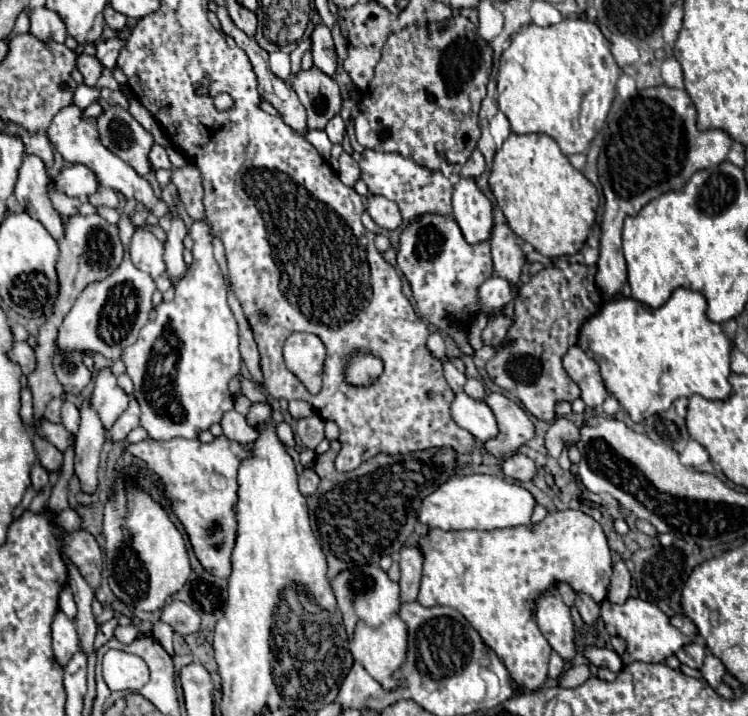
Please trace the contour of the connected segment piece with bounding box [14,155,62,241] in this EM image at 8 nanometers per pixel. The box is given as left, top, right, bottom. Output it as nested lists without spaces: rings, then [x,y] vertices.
[[[34,155],[24,157],[24,163],[18,171],[14,195],[18,203],[28,211],[28,215],[38,219],[56,241],[62,237],[62,217],[52,207],[52,201],[48,197],[48,173],[42,159]]]

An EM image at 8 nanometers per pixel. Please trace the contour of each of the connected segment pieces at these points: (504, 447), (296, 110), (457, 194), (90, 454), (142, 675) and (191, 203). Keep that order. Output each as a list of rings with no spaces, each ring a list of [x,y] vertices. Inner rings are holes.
[[[490,393],[486,397],[486,403],[496,415],[498,435],[486,441],[484,447],[496,459],[504,459],[506,455],[516,453],[526,441],[534,437],[534,425],[524,409],[502,393]]]
[[[218,7],[216,15],[218,15],[218,19],[220,19],[222,31],[224,31],[226,35],[230,35],[230,37],[236,41],[236,45],[238,45],[240,49],[244,49],[246,55],[250,57],[252,67],[254,67],[254,73],[256,73],[256,77],[258,77],[258,91],[260,91],[262,99],[268,101],[270,105],[274,105],[274,107],[280,111],[280,115],[282,115],[282,119],[284,119],[286,125],[290,125],[290,127],[292,127],[294,131],[298,131],[298,133],[304,133],[304,131],[306,131],[306,109],[302,109],[302,103],[298,101],[298,95],[294,93],[292,85],[290,85],[288,81],[278,79],[278,77],[270,71],[268,53],[266,53],[266,51],[264,51],[264,49],[262,49],[262,47],[260,47],[252,37],[248,37],[246,33],[242,33],[242,31],[232,23],[232,19],[230,19],[230,15],[228,15],[228,11],[226,11],[226,7]]]
[[[460,179],[454,185],[452,209],[454,209],[456,223],[460,225],[464,239],[470,245],[478,245],[490,239],[494,229],[492,203],[476,187],[474,179]]]
[[[84,399],[80,405],[80,429],[74,441],[76,447],[74,469],[86,493],[92,493],[98,485],[96,469],[98,469],[98,457],[102,445],[104,445],[102,421],[98,421],[98,413],[94,413],[90,399]]]
[[[110,649],[104,655],[104,681],[112,691],[138,691],[148,683],[148,665],[136,655]]]
[[[188,163],[180,169],[172,169],[172,183],[192,221],[206,221],[202,205],[202,177],[196,166]]]

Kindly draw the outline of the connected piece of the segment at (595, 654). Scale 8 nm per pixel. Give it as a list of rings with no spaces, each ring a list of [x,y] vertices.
[[[584,645],[584,657],[596,665],[596,667],[608,667],[610,671],[618,673],[622,669],[622,659],[606,647],[594,647],[594,645]]]

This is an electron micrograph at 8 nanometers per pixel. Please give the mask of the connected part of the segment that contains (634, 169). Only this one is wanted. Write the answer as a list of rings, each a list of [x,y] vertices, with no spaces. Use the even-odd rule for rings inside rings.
[[[666,85],[638,91],[626,109],[626,115],[616,123],[610,123],[608,117],[608,129],[610,137],[598,157],[600,185],[606,203],[596,283],[604,293],[604,299],[614,297],[626,285],[626,261],[622,255],[624,217],[636,215],[648,201],[666,191],[682,189],[696,171],[712,169],[728,161],[728,151],[732,147],[732,137],[722,129],[698,131],[696,109],[690,95],[684,89],[672,89]]]

